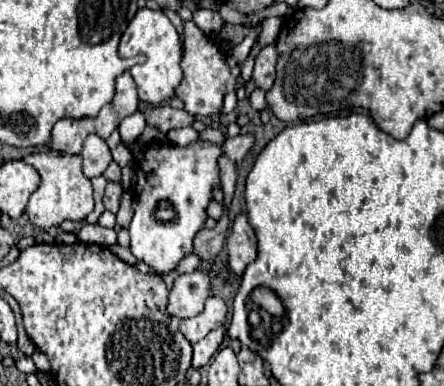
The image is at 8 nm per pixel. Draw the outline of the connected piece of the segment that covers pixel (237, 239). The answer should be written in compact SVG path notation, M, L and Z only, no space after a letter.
M238 214L226 238L228 266L234 274L242 274L250 262L256 260L256 234L248 224L246 214Z

